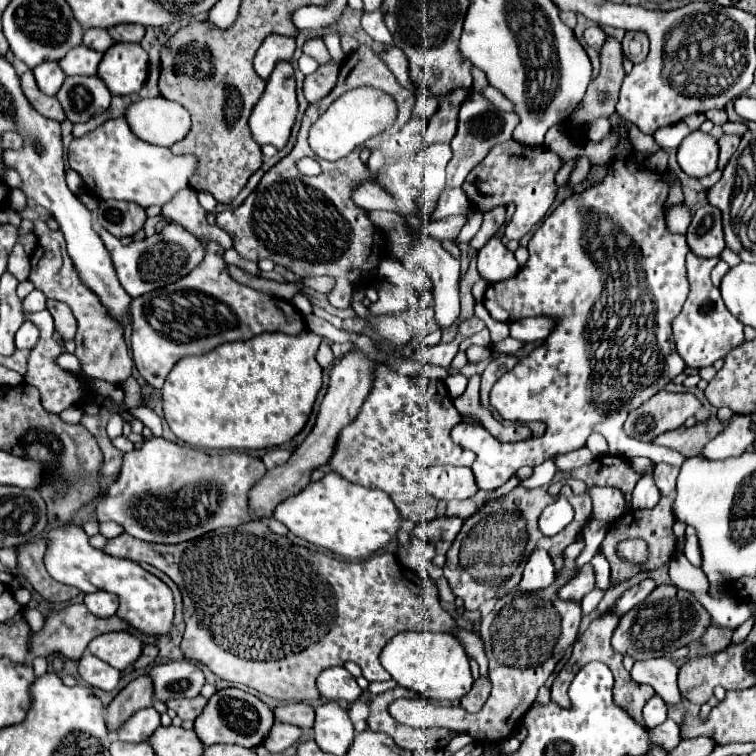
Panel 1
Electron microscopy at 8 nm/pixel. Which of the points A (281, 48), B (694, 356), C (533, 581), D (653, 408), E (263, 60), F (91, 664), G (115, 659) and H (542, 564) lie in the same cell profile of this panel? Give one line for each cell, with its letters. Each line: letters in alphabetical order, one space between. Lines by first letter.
A E
B
C H
D
F
G

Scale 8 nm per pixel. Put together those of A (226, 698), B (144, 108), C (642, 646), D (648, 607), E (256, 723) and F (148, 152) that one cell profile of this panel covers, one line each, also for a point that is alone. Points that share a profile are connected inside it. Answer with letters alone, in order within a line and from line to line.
A E
B
C D
F

